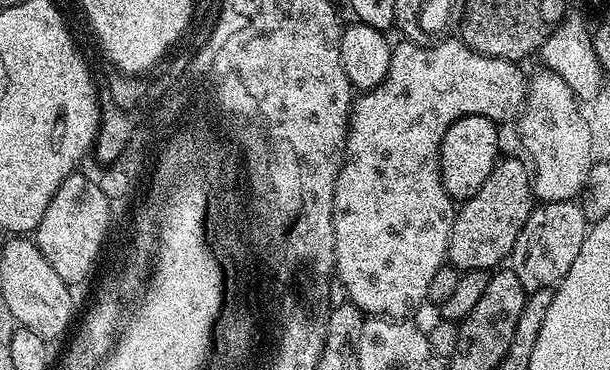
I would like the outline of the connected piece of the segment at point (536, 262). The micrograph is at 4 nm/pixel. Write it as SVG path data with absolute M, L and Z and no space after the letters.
M562 200L552 204L543 202L532 207L525 226L521 226L521 234L517 234L517 242L513 242L513 250L509 257L509 266L517 274L517 278L521 278L521 286L528 294L558 285L569 266L573 266L578 252L583 249L588 227L589 221L583 213L583 205L575 200Z

